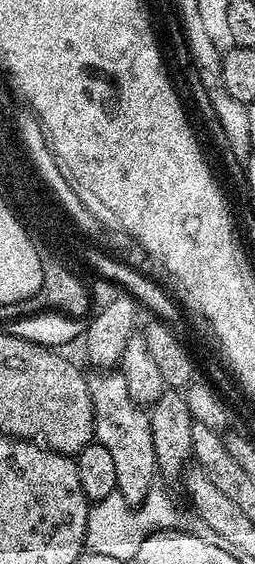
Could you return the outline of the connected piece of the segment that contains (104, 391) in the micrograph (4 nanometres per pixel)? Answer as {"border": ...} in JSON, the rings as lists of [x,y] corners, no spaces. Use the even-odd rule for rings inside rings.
{"border":[[[95,371],[87,377],[87,386],[89,395],[93,399],[93,415],[95,416],[95,441],[101,447],[106,447],[109,455],[113,458],[113,464],[117,470],[117,483],[115,488],[130,505],[138,507],[149,495],[149,491],[156,488],[157,455],[153,447],[153,431],[151,430],[151,418],[146,408],[140,407],[132,401],[131,396],[127,393],[125,379],[122,372],[119,371]]]}

